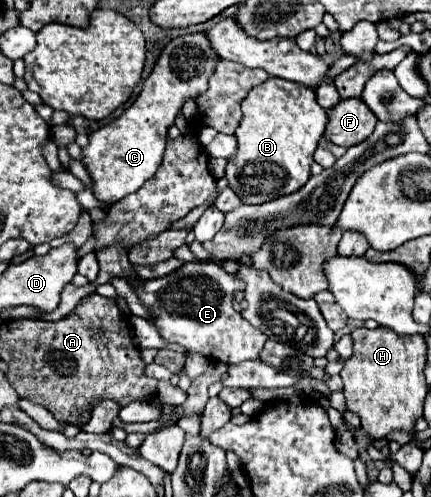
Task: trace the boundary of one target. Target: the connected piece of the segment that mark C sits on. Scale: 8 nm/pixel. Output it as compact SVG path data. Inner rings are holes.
M201 33L183 35L167 43L159 55L151 75L143 83L143 91L117 119L99 127L89 135L89 145L81 149L81 163L93 179L93 195L107 211L125 195L135 193L147 179L151 179L161 165L167 129L189 97L197 97L207 89L209 75L215 69L217 53Z

